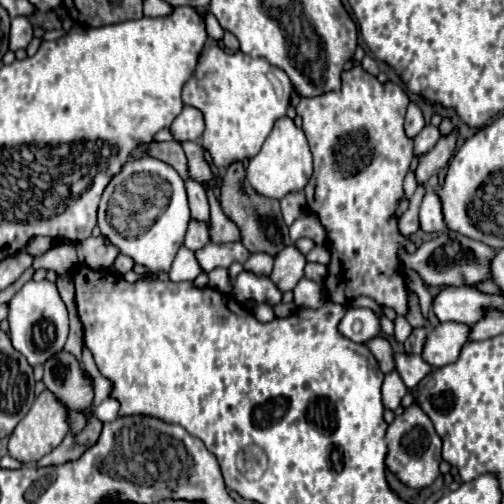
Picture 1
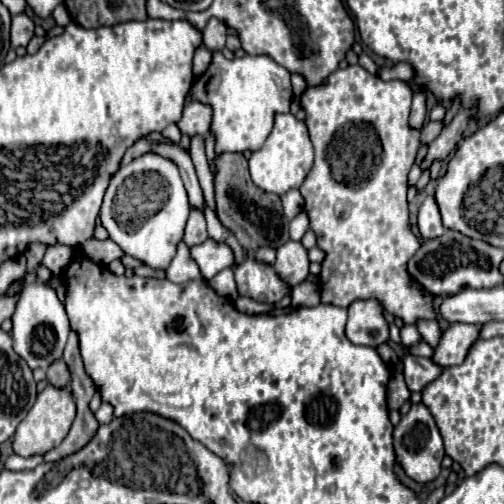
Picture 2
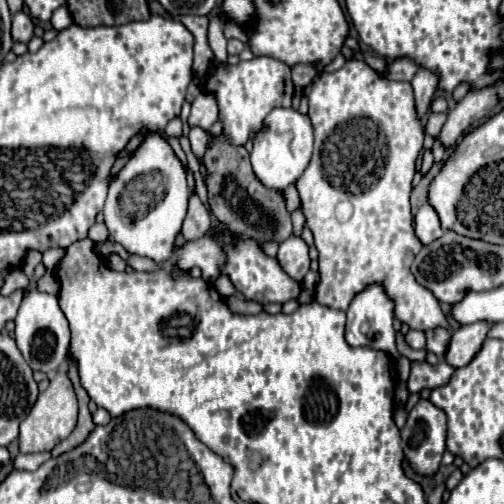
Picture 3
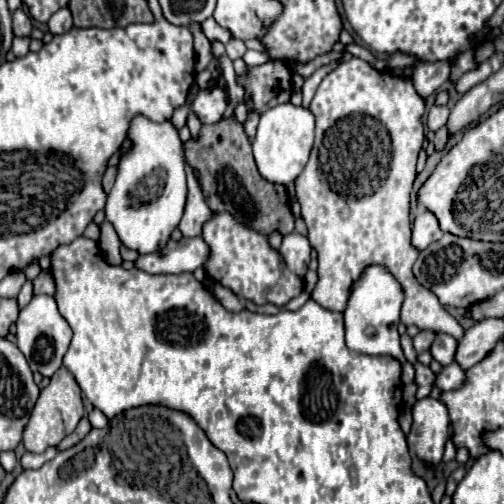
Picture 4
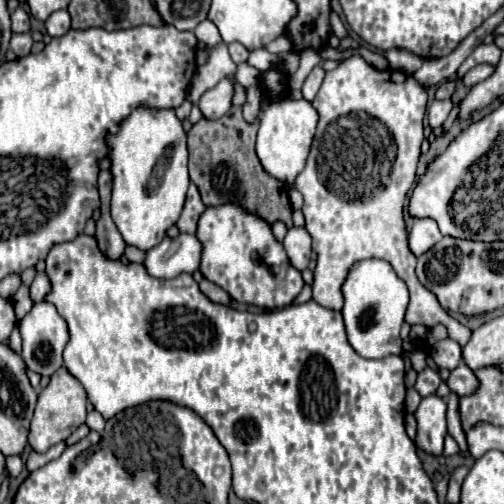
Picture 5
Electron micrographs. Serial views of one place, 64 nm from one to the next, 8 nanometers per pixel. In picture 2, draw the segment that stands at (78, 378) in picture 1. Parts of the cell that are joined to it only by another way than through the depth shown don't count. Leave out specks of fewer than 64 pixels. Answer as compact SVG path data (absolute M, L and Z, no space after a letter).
M64 358L52 362L46 370L46 380L48 384L52 384L54 388L68 388L70 386L70 370L64 362Z

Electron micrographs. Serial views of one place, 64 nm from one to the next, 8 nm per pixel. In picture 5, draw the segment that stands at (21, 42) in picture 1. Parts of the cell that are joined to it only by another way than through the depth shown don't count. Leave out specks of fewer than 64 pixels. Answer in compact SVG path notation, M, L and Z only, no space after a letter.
M18 6L12 12L12 32L20 34L20 32L28 32L30 30L30 18L26 14L26 10L22 6Z

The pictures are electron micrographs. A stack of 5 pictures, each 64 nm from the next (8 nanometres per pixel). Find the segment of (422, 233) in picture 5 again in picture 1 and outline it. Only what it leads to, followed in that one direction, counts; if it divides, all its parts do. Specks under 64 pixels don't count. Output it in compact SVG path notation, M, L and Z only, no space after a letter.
M428 190L424 194L422 206L420 206L420 228L424 232L446 230L446 224L444 224L444 218L442 218L442 208L440 208L440 198L432 190Z

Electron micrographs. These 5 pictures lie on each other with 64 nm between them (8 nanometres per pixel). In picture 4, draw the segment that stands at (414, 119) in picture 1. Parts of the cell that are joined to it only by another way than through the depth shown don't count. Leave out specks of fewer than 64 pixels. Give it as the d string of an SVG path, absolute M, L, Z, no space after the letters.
M418 62L418 68L412 76L412 84L420 94L420 98L428 100L428 96L432 96L438 88L446 84L448 76L450 76L450 62L434 62L434 64Z

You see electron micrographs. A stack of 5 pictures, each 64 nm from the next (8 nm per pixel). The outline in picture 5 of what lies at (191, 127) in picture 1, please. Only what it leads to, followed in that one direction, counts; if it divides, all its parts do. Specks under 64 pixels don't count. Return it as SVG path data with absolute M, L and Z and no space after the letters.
M224 78L214 88L206 90L196 104L206 120L218 120L230 110L230 100L232 100L232 82L230 78Z

